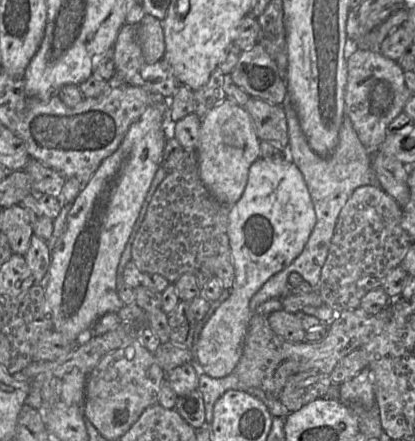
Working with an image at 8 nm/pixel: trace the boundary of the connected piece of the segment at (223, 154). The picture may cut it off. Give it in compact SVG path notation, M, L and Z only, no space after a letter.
M225 98L201 119L197 160L199 176L213 197L232 206L242 196L249 168L260 156L260 140L248 112L234 101Z

